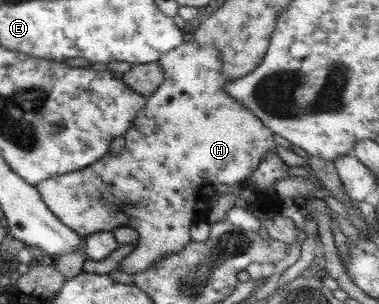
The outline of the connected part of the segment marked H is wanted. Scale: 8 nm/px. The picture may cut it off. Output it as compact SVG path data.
M194 41L184 42L160 55L156 62L163 69L162 83L153 95L145 98L139 113L134 116L123 135L125 144L120 152L113 156L107 152L82 169L44 179L34 185L54 217L76 235L83 237L97 231L110 232L122 226L136 231L135 248L119 263L121 273L138 273L165 255L181 250L190 240L190 225L205 221L208 202L216 192L235 183L242 185L258 167L262 156L266 152L274 152L276 146L272 140L273 133L223 90L230 79L221 74L216 48L198 45Z

